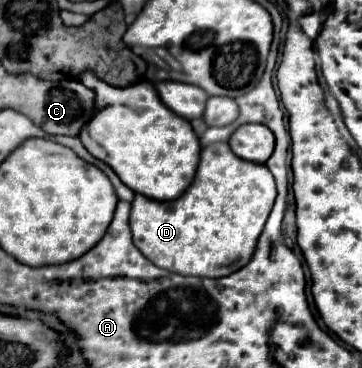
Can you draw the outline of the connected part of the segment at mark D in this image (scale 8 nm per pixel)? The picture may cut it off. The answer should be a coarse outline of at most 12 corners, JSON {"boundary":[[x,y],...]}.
{"boundary":[[201,150],[179,198],[135,194],[133,242],[159,268],[247,264],[275,196],[265,164]]}

